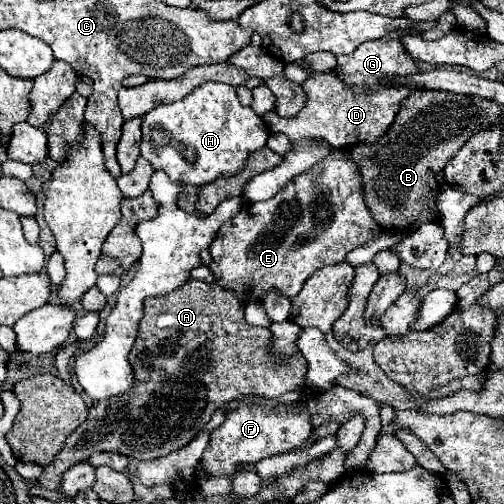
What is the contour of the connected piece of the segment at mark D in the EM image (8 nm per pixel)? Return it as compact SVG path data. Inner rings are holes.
M313 72L305 82L303 90L307 94L305 108L295 118L279 118L273 112L267 112L263 116L267 128L271 132L283 132L289 140L305 140L305 138L317 138L329 142L333 148L349 148L355 144L373 144L385 134L399 112L401 100L409 96L415 86L391 86L391 88L379 88L373 94L357 94L351 90L345 90L343 82L333 76L331 72Z

